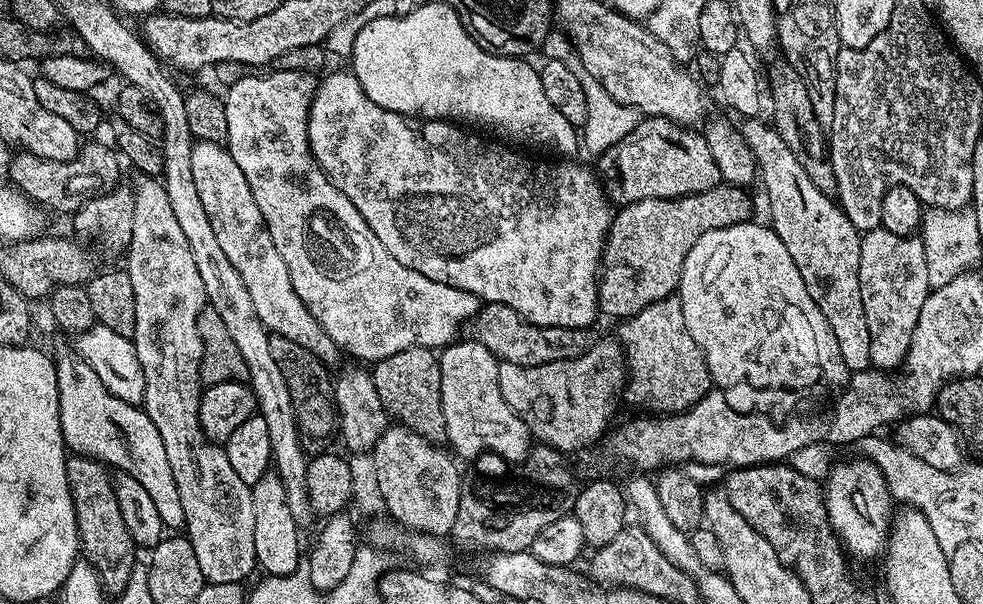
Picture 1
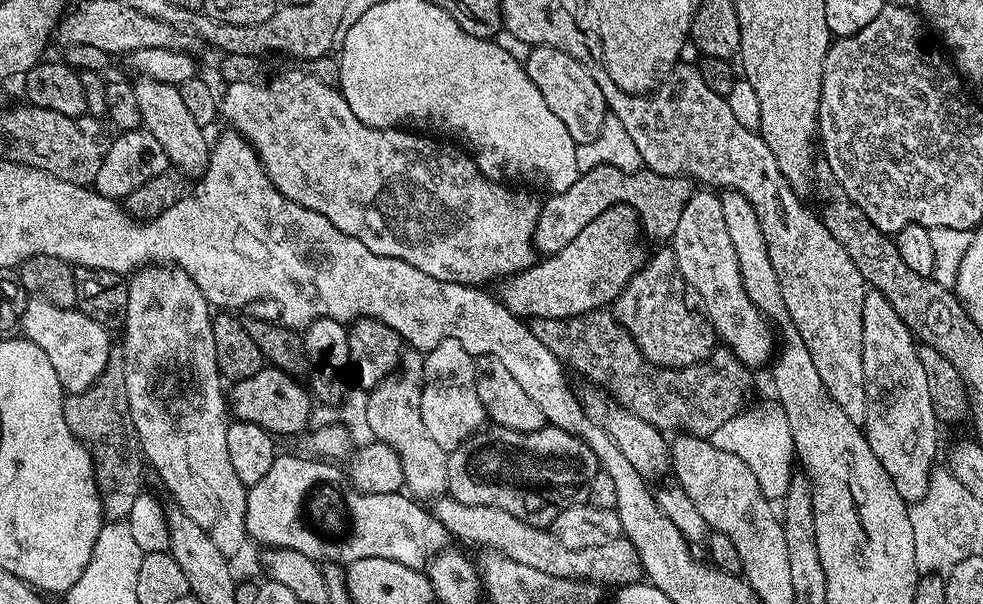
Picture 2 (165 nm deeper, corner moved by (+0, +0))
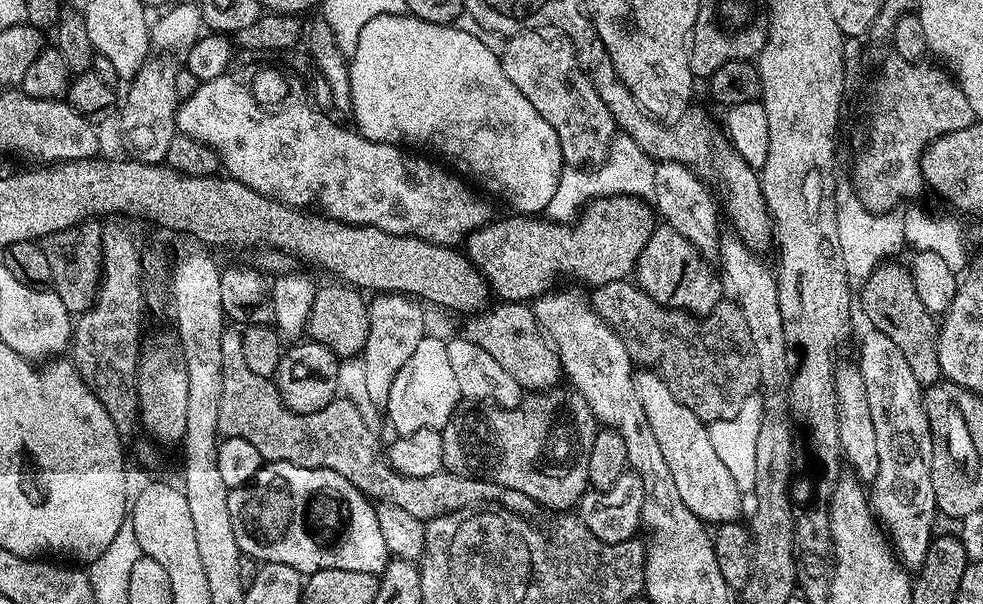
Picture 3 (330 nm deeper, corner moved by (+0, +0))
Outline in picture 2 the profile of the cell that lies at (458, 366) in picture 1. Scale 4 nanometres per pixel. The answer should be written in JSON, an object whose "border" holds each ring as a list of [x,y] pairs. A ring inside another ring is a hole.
{"border":[[[454,338],[438,342],[438,346],[424,356],[424,384],[420,387],[422,424],[446,453],[453,452],[465,438],[485,427],[486,413],[478,398],[477,375],[477,361],[464,349],[462,342]]]}

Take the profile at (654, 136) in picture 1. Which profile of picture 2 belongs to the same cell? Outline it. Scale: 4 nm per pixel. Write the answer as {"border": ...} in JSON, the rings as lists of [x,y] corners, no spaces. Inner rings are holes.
{"border":[[[609,164],[594,166],[594,170],[581,172],[570,190],[549,195],[548,200],[543,201],[536,223],[534,247],[540,254],[562,250],[566,242],[570,242],[582,231],[582,226],[594,222],[602,210],[610,210],[610,206],[615,204],[625,204],[636,211],[645,237],[664,240],[660,242],[671,241],[674,230],[678,230],[678,218],[682,218],[682,210],[693,191],[693,181],[687,176],[663,176],[647,170],[627,172]]]}

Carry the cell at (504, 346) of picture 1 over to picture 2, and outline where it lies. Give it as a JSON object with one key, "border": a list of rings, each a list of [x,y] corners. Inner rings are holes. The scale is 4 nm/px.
{"border":[[[597,310],[565,320],[535,318],[530,327],[534,338],[538,338],[550,354],[557,356],[561,364],[585,376],[592,383],[589,385],[611,396],[630,414],[642,418],[642,422],[650,422],[650,426],[665,434],[677,432],[711,438],[722,422],[730,422],[730,418],[734,418],[749,403],[753,369],[745,366],[723,346],[718,346],[707,360],[694,366],[661,368],[657,371],[644,359],[628,331],[616,321],[611,311]]]}

